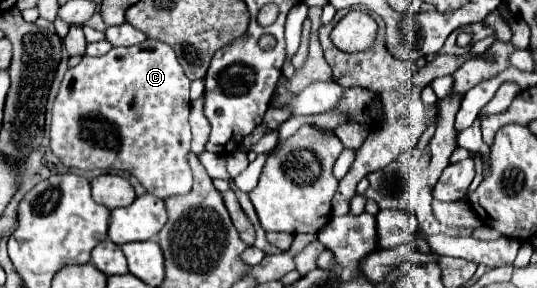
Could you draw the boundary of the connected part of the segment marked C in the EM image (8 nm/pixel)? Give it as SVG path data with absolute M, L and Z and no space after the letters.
M144 40L142 44L128 46L128 48L112 48L108 54L90 58L84 56L80 64L70 68L62 80L60 92L56 96L54 108L52 108L52 128L50 128L50 146L52 154L64 164L72 168L82 168L82 170L124 170L130 172L132 176L138 178L138 182L146 188L148 194L156 194L156 198L168 198L174 194L186 194L192 188L192 172L186 162L186 154L190 152L190 124L188 124L188 112L190 112L190 80L186 78L174 50L162 42L156 40Z

